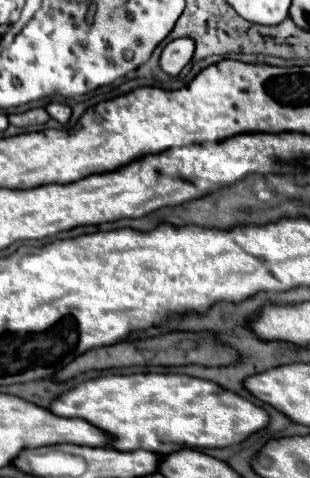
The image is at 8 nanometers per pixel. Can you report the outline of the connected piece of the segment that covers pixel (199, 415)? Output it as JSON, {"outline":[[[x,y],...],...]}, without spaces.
{"outline":[[[187,374],[101,376],[59,396],[51,408],[57,416],[83,418],[115,436],[115,450],[149,450],[171,454],[181,448],[227,448],[269,426],[269,414],[217,382]]]}

